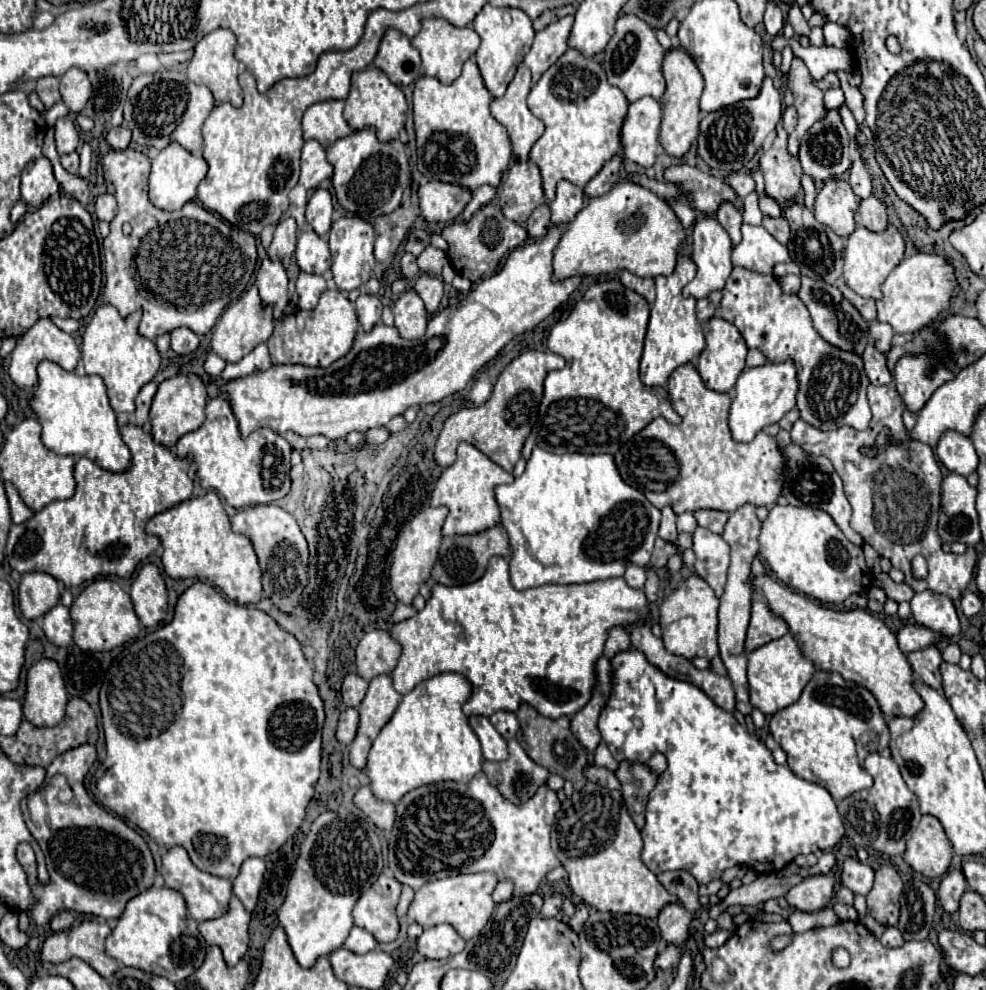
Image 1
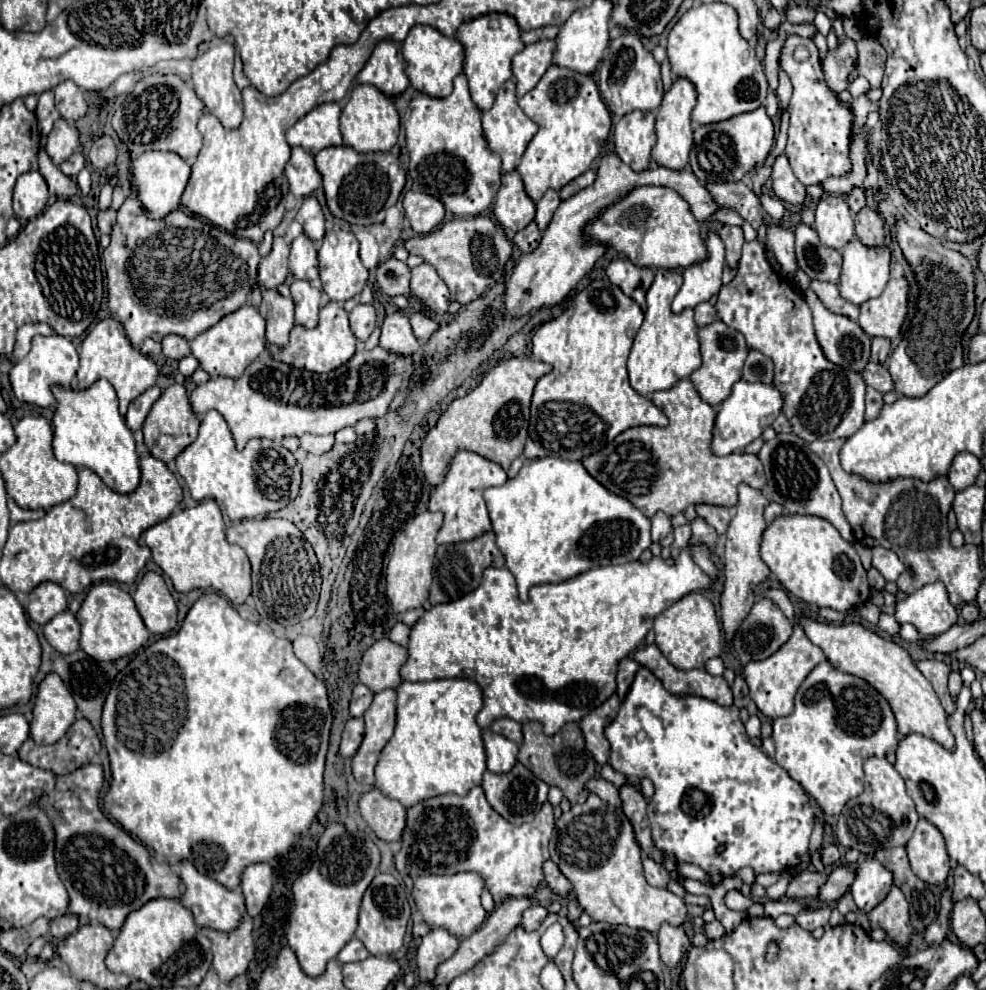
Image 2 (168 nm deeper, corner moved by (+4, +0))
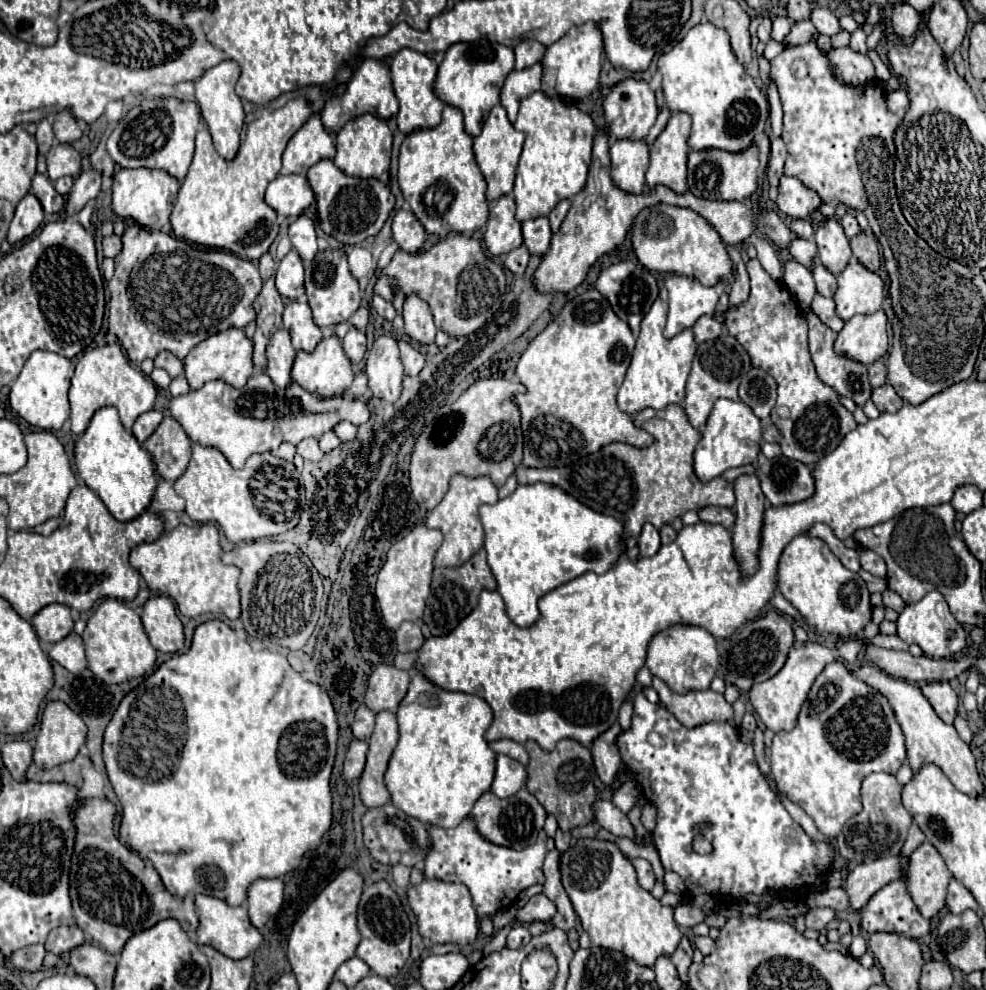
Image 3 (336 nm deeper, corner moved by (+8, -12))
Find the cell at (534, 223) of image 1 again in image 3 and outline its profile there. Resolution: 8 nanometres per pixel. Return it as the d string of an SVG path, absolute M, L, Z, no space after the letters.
M519 246L515 250L511 250L507 256L505 256L505 266L513 272L513 274L523 274L525 268L527 268L527 262L529 262L529 252L527 252L527 246Z

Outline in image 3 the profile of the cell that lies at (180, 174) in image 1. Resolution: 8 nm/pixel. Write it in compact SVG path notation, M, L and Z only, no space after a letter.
M157 168L119 170L113 180L113 212L121 218L131 218L149 230L161 230L169 222L171 208L175 204L175 192L179 192L179 180L169 172Z

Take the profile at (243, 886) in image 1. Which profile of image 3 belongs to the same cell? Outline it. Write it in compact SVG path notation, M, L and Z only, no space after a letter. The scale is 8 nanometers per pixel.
M259 878L247 890L249 920L255 928L263 928L265 922L279 912L283 904L283 882L279 878Z

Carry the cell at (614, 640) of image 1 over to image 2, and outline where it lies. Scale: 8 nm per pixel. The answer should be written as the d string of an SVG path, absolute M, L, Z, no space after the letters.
M627 658L623 660L623 664L619 664L619 672L617 672L617 696L619 700L623 702L631 684L633 684L633 678L635 674L641 670L641 664L635 662L633 658Z

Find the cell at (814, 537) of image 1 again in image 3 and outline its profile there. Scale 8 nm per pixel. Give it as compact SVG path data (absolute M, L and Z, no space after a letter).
M799 534L785 546L777 568L777 588L819 632L849 638L871 622L873 608L865 582L857 572L847 570L821 538Z

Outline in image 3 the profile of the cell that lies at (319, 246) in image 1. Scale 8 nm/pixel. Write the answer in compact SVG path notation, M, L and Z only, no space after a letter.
M291 250L277 268L277 290L281 296L285 298L299 298L301 294L305 294L305 276L303 276L303 262L301 256Z

